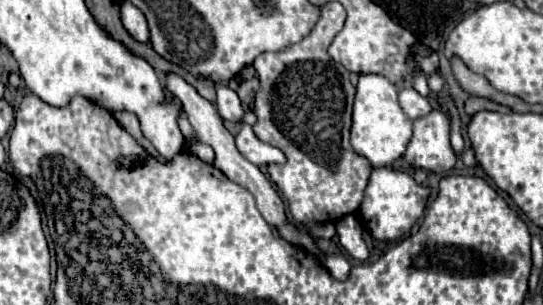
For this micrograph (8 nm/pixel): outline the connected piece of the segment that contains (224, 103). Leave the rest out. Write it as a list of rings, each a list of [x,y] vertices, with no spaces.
[[[225,84],[217,86],[217,110],[221,114],[223,120],[231,120],[231,122],[243,122],[243,106],[241,100],[237,96],[237,92],[233,92],[231,88],[227,88]]]

